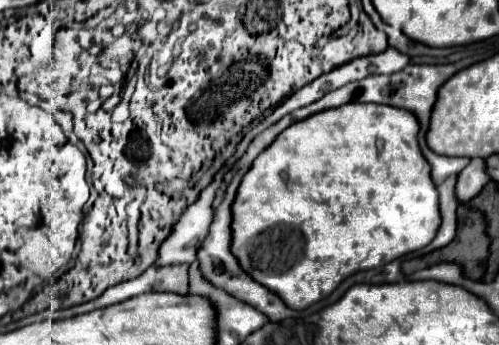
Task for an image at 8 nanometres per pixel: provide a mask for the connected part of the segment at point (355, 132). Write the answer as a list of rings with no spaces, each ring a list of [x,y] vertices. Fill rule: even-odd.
[[[347,103],[343,107],[327,109],[327,111],[321,111],[317,115],[311,115],[303,121],[295,121],[293,125],[289,125],[283,133],[279,133],[279,137],[271,143],[271,147],[267,147],[253,161],[251,169],[245,173],[245,177],[237,189],[235,201],[231,205],[231,209],[233,209],[231,253],[237,257],[241,269],[247,271],[253,281],[259,281],[259,285],[263,285],[263,287],[271,289],[275,295],[279,295],[283,299],[283,303],[287,303],[287,307],[307,309],[309,305],[325,299],[345,277],[357,273],[357,271],[363,271],[363,269],[387,265],[405,253],[411,253],[411,251],[417,251],[417,249],[423,249],[425,245],[429,245],[439,229],[441,215],[439,215],[439,205],[437,205],[437,189],[429,175],[429,163],[421,155],[421,149],[417,143],[417,131],[419,131],[419,123],[417,123],[415,115],[411,115],[403,109],[375,105],[375,103]]]

